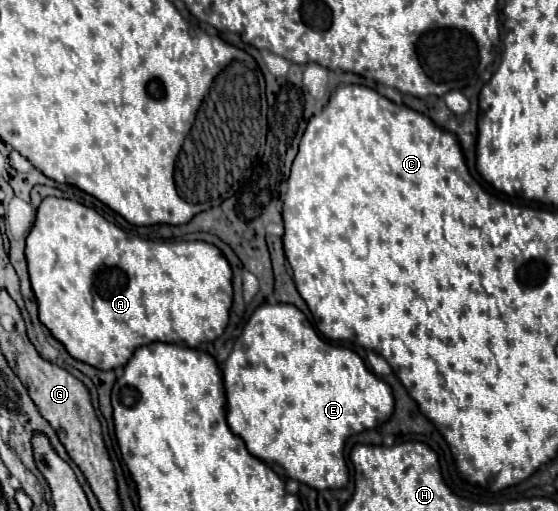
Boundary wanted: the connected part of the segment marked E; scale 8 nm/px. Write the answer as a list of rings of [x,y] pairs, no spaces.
[[[264,303],[254,310],[222,366],[222,380],[228,426],[244,440],[248,452],[268,466],[280,468],[288,478],[316,490],[346,486],[348,468],[342,456],[346,438],[384,424],[394,410],[390,386],[366,370],[356,352],[320,338],[308,318],[292,304]]]

